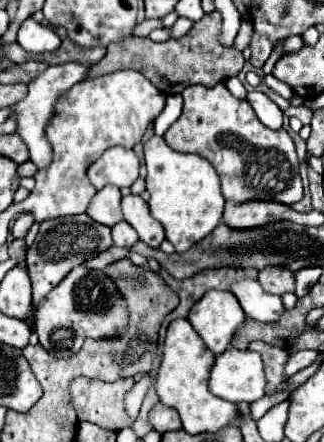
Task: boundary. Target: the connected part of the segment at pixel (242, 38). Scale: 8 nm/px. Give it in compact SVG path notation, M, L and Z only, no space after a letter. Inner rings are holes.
M243 19L241 21L241 27L239 27L239 33L235 37L234 47L237 47L239 51L243 51L245 47L248 47L253 35L253 25L249 19Z

